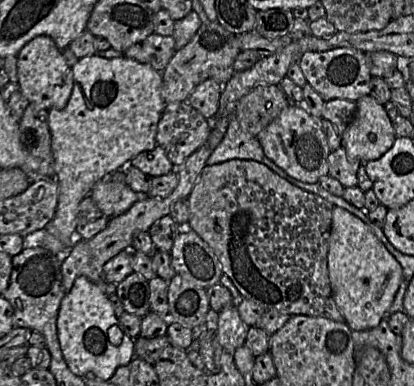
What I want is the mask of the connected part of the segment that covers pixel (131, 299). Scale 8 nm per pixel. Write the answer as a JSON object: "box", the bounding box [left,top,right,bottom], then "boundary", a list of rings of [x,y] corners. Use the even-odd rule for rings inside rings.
{"box":[116,272,150,318],"boundary":[[[132,272],[118,283],[116,295],[126,312],[143,318],[150,310],[150,288],[148,280]]]}

